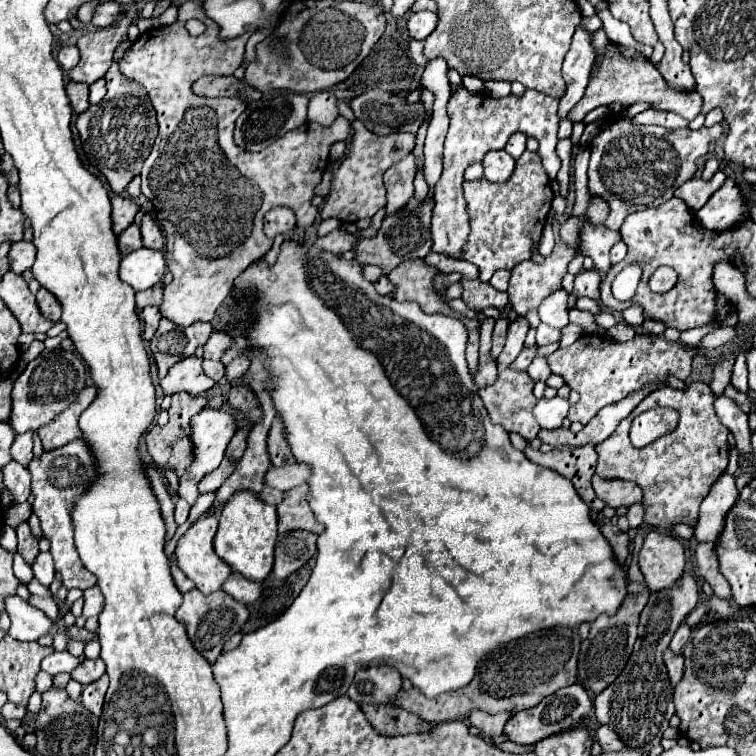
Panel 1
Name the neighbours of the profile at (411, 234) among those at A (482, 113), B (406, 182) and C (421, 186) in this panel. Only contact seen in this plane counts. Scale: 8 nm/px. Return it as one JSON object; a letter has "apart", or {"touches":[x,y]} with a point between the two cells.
{"A":{"touches":[430,223]},"B":{"touches":[402,208]},"C":{"touches":[419,200]}}

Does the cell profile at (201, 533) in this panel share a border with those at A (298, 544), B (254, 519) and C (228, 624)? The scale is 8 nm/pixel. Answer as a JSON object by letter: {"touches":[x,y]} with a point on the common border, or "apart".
{"A":"apart","B":{"touches":[214,546]},"C":{"touches":[205,593]}}

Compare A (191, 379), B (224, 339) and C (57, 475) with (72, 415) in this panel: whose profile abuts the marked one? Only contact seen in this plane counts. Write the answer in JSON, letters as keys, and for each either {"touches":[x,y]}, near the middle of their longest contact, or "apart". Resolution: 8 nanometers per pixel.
{"A":"apart","B":"apart","C":{"touches":[63,445]}}

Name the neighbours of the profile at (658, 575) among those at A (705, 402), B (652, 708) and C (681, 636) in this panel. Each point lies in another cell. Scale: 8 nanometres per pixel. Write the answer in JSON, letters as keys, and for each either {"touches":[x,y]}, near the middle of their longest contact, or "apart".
{"A":{"touches":[663,530]},"B":{"touches":[668,587]},"C":"apart"}

